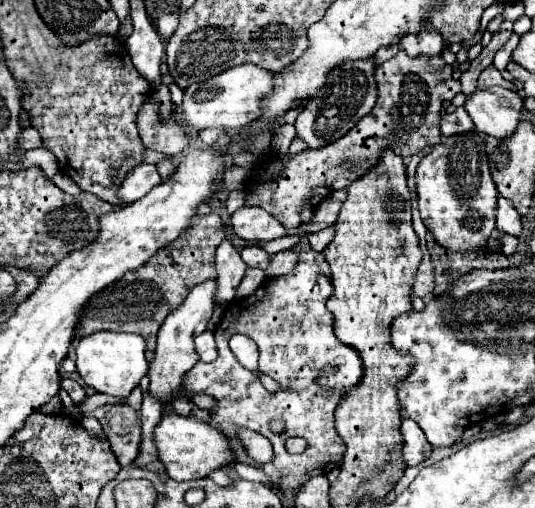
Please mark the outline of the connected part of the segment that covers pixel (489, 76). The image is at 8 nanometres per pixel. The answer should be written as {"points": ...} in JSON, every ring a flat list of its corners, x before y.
{"points":[[488,66,486,70,482,70,482,74,480,74,480,78,478,78,478,86,492,86,492,84,508,86,508,80,504,80,502,74,500,74,494,66]]}

